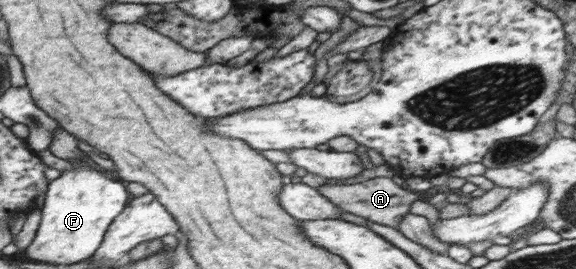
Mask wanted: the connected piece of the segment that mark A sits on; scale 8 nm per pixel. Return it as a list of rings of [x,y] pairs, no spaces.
[[[376,177],[356,184],[336,184],[334,182],[333,186],[329,186],[325,183],[323,186],[319,186],[318,190],[322,192],[323,196],[331,200],[331,203],[337,205],[340,210],[396,229],[398,229],[397,225],[400,218],[409,212],[413,202],[419,200],[417,192],[403,190],[389,177]]]

